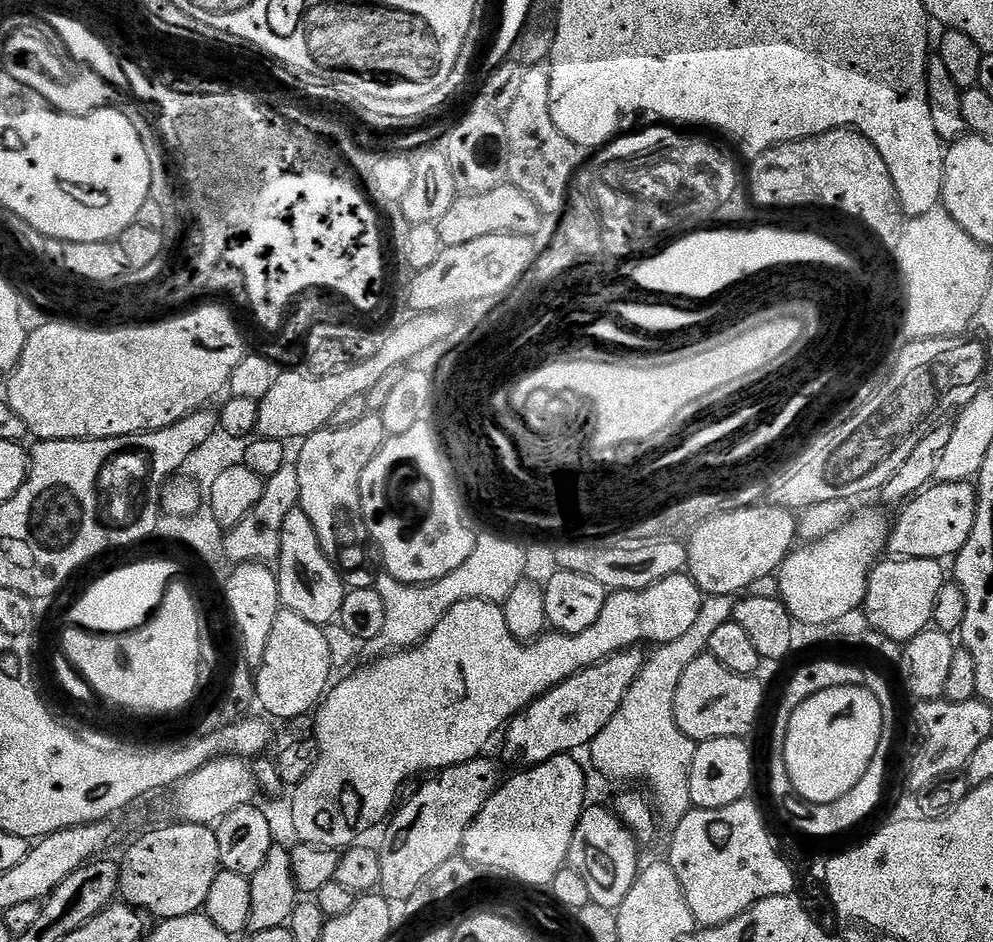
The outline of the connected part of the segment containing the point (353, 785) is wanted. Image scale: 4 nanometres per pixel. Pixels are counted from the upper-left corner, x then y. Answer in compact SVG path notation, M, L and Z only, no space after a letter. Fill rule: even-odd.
M687 574L662 578L656 584L651 584L649 588L644 588L641 592L612 592L608 597L606 606L602 606L602 614L598 618L598 622L594 622L594 626L590 626L590 630L582 630L582 634L567 636L552 630L541 636L540 639L528 643L514 638L514 634L510 634L501 605L491 604L489 600L463 600L458 602L458 606L450 606L450 610L444 615L442 622L438 622L438 626L434 626L432 633L421 644L415 644L413 648L393 650L376 658L373 664L368 664L365 668L358 669L357 672L354 672L355 670L349 671L347 673L349 676L340 685L337 683L321 700L320 707L315 709L316 765L314 770L310 770L310 774L306 774L304 781L295 785L294 788L294 792L296 792L297 836L295 839L305 844L317 844L320 848L333 850L347 850L353 847L359 841L356 839L363 832L368 832L371 828L376 827L379 829L389 819L390 813L397 807L398 799L396 800L396 795L399 794L400 787L411 776L416 776L419 772L435 774L446 768L470 763L471 760L476 759L485 751L484 747L491 742L492 735L496 731L499 733L512 717L524 711L525 708L529 708L540 696L547 694L551 688L558 686L566 678L578 674L583 668L601 664L606 657L619 652L626 652L629 648L644 646L647 640L652 643L652 646L659 646L666 642L674 642L674 638L682 638L682 634L686 634L686 630L690 630L690 626L694 626L694 621L698 619L698 610L702 610L705 599L706 597L700 591L699 586Z

